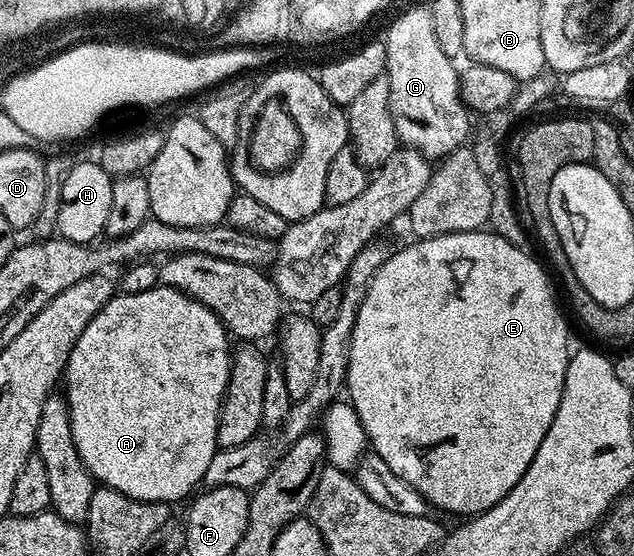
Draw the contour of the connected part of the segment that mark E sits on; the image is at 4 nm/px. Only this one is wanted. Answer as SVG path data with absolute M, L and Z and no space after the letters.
M491 229L417 239L410 247L397 252L394 250L390 254L374 275L362 305L358 308L354 331L351 333L350 357L344 383L344 390L347 393L349 391L348 402L353 404L355 413L359 413L359 421L363 421L368 446L376 455L383 457L383 461L387 461L395 477L403 477L411 489L423 493L430 508L437 510L438 507L453 515L472 517L482 515L503 501L503 497L507 497L507 493L519 485L519 477L527 473L543 437L547 437L547 429L551 429L551 421L555 421L555 409L559 409L559 397L563 393L563 381L571 354L569 327L561 316L557 295L549 284L550 272L545 272L529 253L524 247L511 245L511 241L496 235Z

